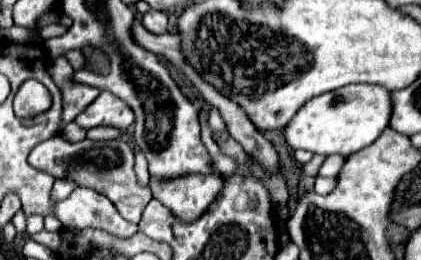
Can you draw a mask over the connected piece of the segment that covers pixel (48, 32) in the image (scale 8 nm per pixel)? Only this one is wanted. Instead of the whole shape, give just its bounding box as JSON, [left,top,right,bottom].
[38,24,67,41]

